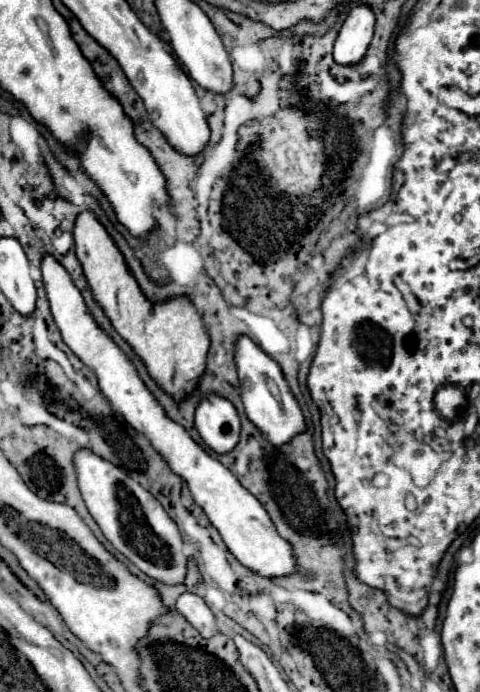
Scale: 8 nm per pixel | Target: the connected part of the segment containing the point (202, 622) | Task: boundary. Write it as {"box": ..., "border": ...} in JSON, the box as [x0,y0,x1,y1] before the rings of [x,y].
{"box":[178,594,212,634],"border":[[[184,594],[178,602],[178,612],[190,622],[194,624],[194,628],[198,628],[202,634],[212,634],[212,612],[206,606],[206,602],[196,596],[196,594]]]}

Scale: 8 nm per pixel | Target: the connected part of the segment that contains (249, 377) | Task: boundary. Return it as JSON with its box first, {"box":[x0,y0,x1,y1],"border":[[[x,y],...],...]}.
{"box":[234,336,304,444],"border":[[[238,336],[234,362],[238,366],[238,378],[242,386],[242,402],[246,416],[264,432],[264,436],[274,444],[286,444],[294,434],[304,432],[304,416],[290,394],[290,388],[282,376],[282,370],[276,360],[272,360],[262,348],[258,348],[248,336]]]}

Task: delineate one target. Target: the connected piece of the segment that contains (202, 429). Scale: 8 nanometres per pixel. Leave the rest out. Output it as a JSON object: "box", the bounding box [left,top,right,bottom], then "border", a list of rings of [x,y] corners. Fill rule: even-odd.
{"box":[194,394,240,454],"border":[[[208,394],[200,400],[194,414],[196,430],[202,440],[218,454],[230,452],[240,436],[240,420],[232,402],[218,394]]]}

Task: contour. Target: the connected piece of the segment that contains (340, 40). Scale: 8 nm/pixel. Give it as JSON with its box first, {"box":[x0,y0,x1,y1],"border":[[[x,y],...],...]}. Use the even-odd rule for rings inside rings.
{"box":[334,4,376,64],"border":[[[358,4],[344,20],[334,42],[334,60],[338,64],[356,64],[368,50],[374,34],[376,16],[368,4]]]}

